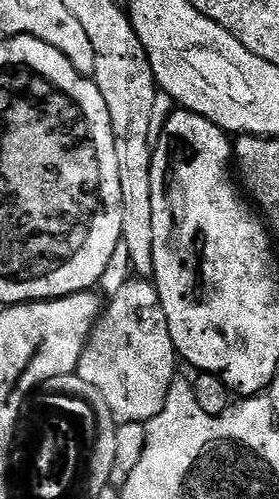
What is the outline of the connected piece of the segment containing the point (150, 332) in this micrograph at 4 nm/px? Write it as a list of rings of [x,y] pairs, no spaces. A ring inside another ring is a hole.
[[[131,279],[119,295],[108,298],[89,333],[75,372],[99,390],[107,407],[111,407],[111,415],[126,425],[147,423],[163,411],[167,391],[178,376],[177,365],[177,349],[171,343],[167,315],[163,315],[156,284],[149,279]]]

